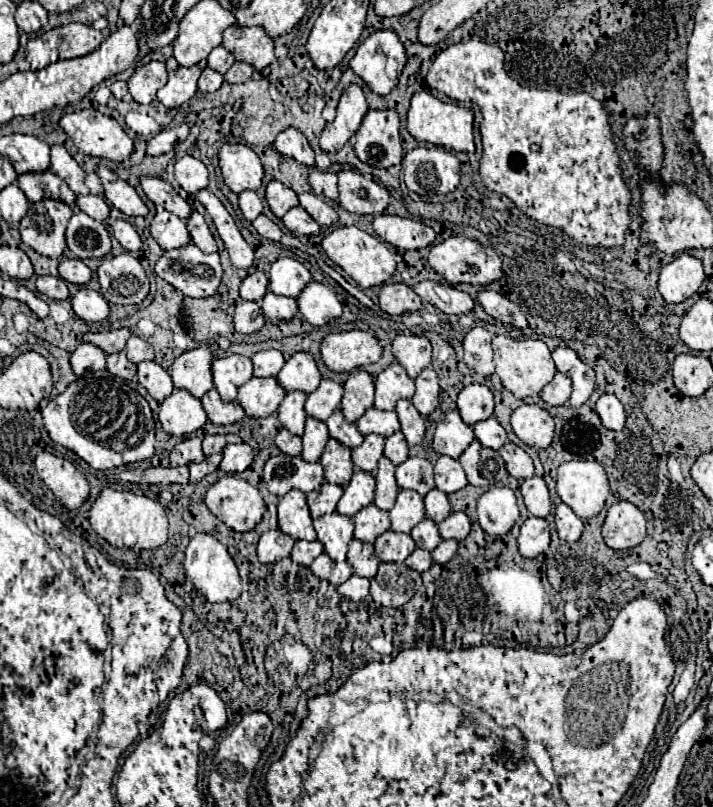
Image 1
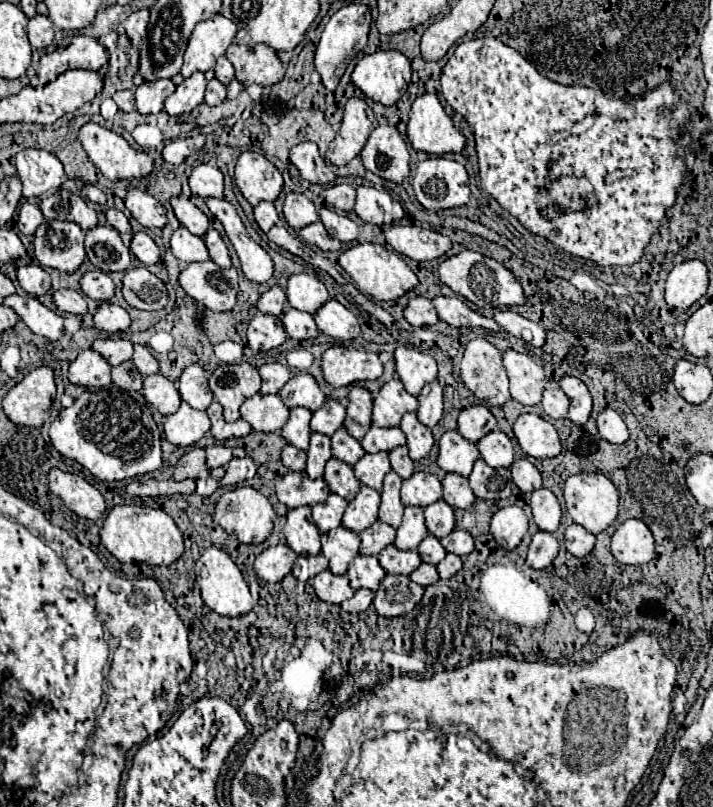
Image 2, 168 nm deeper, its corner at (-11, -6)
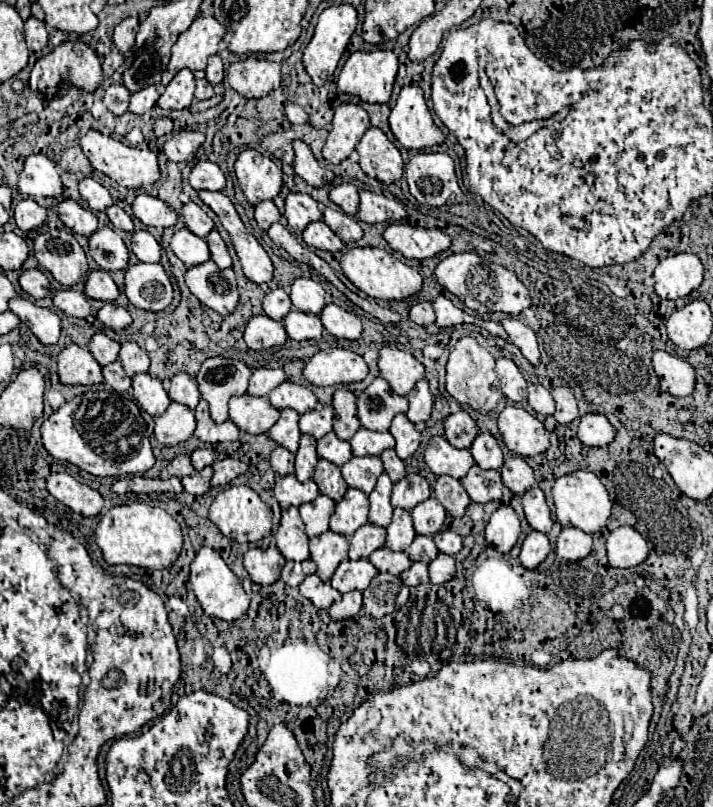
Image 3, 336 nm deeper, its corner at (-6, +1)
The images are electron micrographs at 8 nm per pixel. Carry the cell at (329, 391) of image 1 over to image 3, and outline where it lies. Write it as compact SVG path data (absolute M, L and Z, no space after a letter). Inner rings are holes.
M332 405L316 407L316 409L312 409L300 417L300 431L310 433L312 437L320 439L332 431L332 419L334 419Z

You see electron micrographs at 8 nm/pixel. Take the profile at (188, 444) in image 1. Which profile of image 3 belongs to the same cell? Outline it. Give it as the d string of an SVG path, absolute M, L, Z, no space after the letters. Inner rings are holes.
M184 453L184 455L178 455L178 457L174 457L164 469L162 469L162 473L160 473L160 477L162 479L168 479L168 477L186 477L186 475L194 475L194 473L198 473L196 469L194 469L194 465L192 465L192 459L190 459L190 453Z

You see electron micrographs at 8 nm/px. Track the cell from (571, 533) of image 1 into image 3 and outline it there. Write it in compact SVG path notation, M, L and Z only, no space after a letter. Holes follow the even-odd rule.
M564 527L558 535L556 555L566 561L580 561L592 549L592 535L584 533L578 527Z

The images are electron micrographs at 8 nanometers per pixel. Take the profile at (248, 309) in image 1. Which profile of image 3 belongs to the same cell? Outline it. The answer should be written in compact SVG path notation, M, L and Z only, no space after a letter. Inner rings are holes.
M264 313L252 317L244 329L244 341L252 351L262 351L274 345L282 345L286 339L288 335L284 325L280 321L270 319Z

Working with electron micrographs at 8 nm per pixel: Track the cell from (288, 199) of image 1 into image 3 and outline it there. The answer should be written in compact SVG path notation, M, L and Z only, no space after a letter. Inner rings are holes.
M288 193L286 197L286 211L284 211L288 225L294 233L302 233L308 223L318 221L322 217L322 211L318 203L304 193Z

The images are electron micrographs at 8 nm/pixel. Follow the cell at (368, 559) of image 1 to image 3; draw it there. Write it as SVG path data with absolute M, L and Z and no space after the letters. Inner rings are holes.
M346 559L338 565L334 577L332 577L332 587L338 589L340 593L348 593L348 591L364 591L372 577L378 575L378 569L368 561L368 559Z

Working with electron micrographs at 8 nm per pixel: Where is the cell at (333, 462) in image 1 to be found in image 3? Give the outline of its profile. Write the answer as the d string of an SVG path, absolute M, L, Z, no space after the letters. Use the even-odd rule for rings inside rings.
M320 459L318 465L316 465L316 471L314 471L314 477L312 477L316 483L318 483L318 489L322 495L328 495L330 499L334 501L340 501L348 489L344 477L342 477L342 471L338 465L326 461L326 459Z

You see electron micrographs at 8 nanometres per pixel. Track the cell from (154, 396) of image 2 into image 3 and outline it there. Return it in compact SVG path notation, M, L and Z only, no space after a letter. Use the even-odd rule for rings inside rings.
M148 373L134 375L132 389L134 389L136 403L152 417L162 415L170 405L170 397L168 397L168 391L164 389L162 381L148 375Z

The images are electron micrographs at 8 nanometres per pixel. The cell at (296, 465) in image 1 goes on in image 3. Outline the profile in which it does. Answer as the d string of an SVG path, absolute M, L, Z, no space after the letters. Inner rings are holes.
M286 475L286 477L276 477L274 485L274 497L278 499L280 507L286 509L290 505L304 505L314 501L320 495L318 485L310 479L306 483L298 481L296 475Z

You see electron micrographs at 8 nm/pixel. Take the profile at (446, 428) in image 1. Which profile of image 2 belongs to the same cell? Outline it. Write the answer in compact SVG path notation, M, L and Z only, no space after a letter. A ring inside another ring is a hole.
M449 430L441 436L439 456L437 456L437 464L441 470L455 472L467 478L477 458L479 458L477 446L467 442L457 430Z

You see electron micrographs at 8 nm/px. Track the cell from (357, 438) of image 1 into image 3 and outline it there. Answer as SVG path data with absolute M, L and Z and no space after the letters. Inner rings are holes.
M328 433L322 439L318 439L318 457L328 459L330 463L342 467L352 457L352 449L348 441L342 441L336 437L336 433Z

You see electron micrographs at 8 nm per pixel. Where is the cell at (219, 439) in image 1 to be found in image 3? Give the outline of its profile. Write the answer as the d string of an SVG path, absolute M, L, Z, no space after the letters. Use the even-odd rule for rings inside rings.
M210 445L200 447L200 449L196 449L196 451L192 453L192 463L194 463L194 467L196 467L198 471L202 471L206 465L212 465L214 461L216 461L216 451L214 451Z

